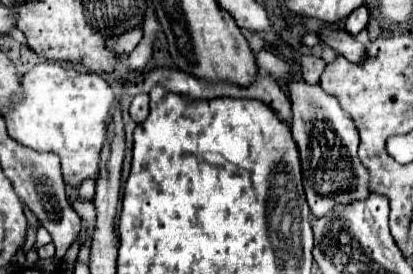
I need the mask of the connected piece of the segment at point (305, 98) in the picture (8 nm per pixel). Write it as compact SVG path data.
M299 73L291 75L285 83L289 87L289 99L293 107L291 133L299 149L303 189L311 213L315 217L321 217L329 211L329 207L335 207L337 203L367 199L369 173L357 157L359 133L353 119L345 115L345 111L333 95L323 91L321 85L309 85Z

